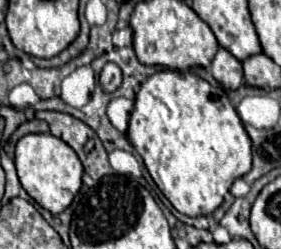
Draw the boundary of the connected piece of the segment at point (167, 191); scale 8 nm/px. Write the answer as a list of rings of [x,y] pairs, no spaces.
[[[161,70],[149,76],[135,96],[127,138],[143,158],[151,178],[167,200],[187,216],[207,216],[215,212],[231,184],[251,170],[251,138],[235,112],[223,88],[213,88],[209,82],[179,70]]]

